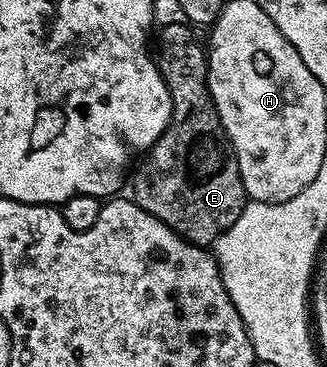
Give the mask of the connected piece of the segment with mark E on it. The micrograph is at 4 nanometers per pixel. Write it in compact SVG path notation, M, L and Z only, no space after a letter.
M169 24L158 31L157 65L171 93L171 122L163 135L151 145L146 155L147 167L137 171L132 182L130 179L129 190L131 186L133 201L141 209L177 231L188 242L211 244L230 228L237 216L241 216L249 199L243 187L235 150L223 130L211 101L211 93L207 90L207 55L200 39L199 42L195 39L194 32L190 25L181 24Z

